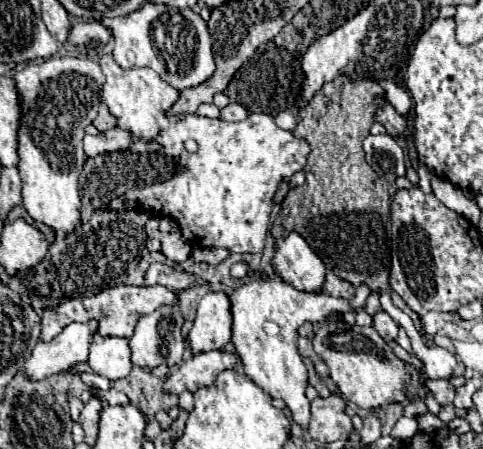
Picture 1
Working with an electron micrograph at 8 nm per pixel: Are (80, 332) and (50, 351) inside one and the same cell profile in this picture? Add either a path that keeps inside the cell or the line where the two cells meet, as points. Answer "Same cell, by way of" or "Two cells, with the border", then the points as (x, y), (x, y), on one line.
Same cell, by way of (65, 342)

